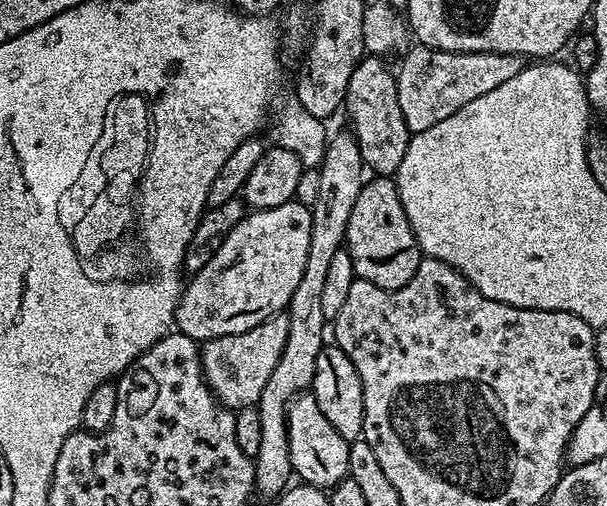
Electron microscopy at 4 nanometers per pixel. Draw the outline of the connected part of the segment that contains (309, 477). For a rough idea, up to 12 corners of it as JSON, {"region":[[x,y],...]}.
{"region":[[311,394],[288,405],[292,471],[331,490],[348,474],[349,441]]}

